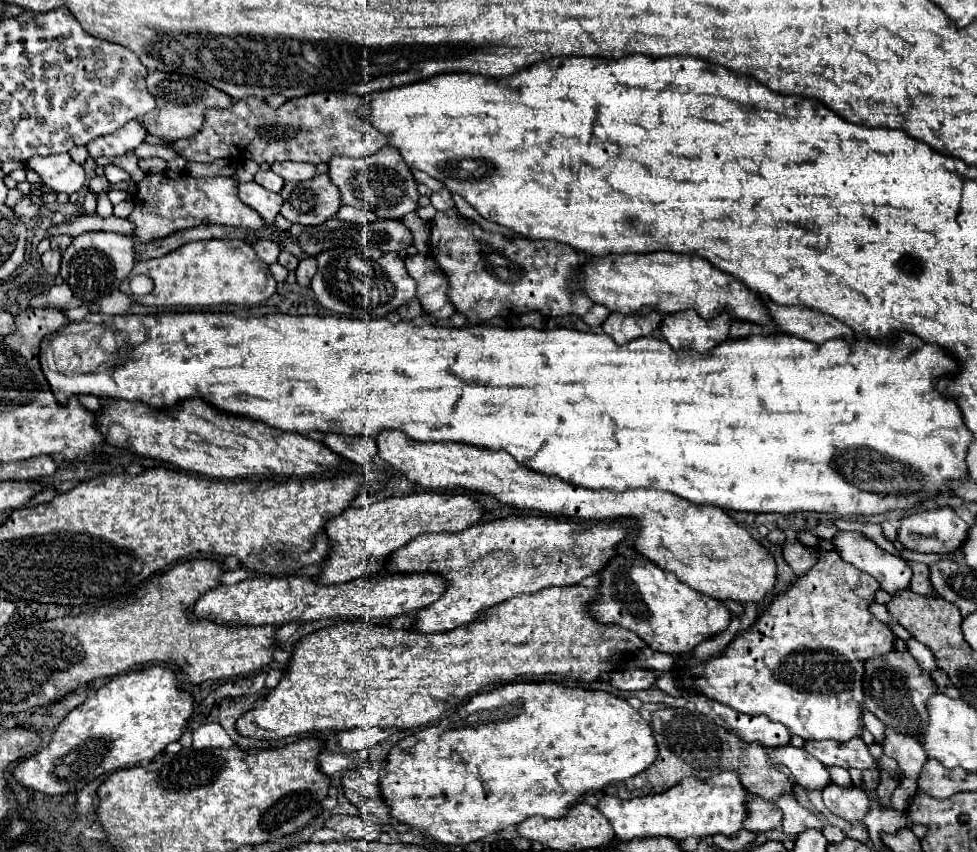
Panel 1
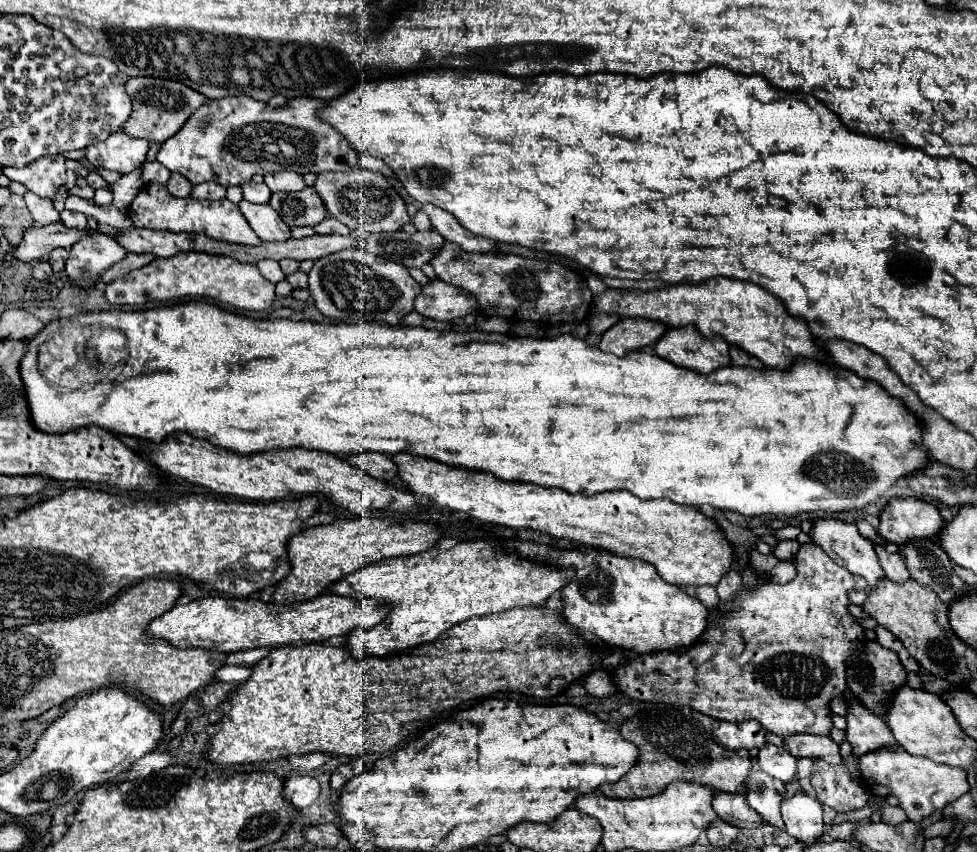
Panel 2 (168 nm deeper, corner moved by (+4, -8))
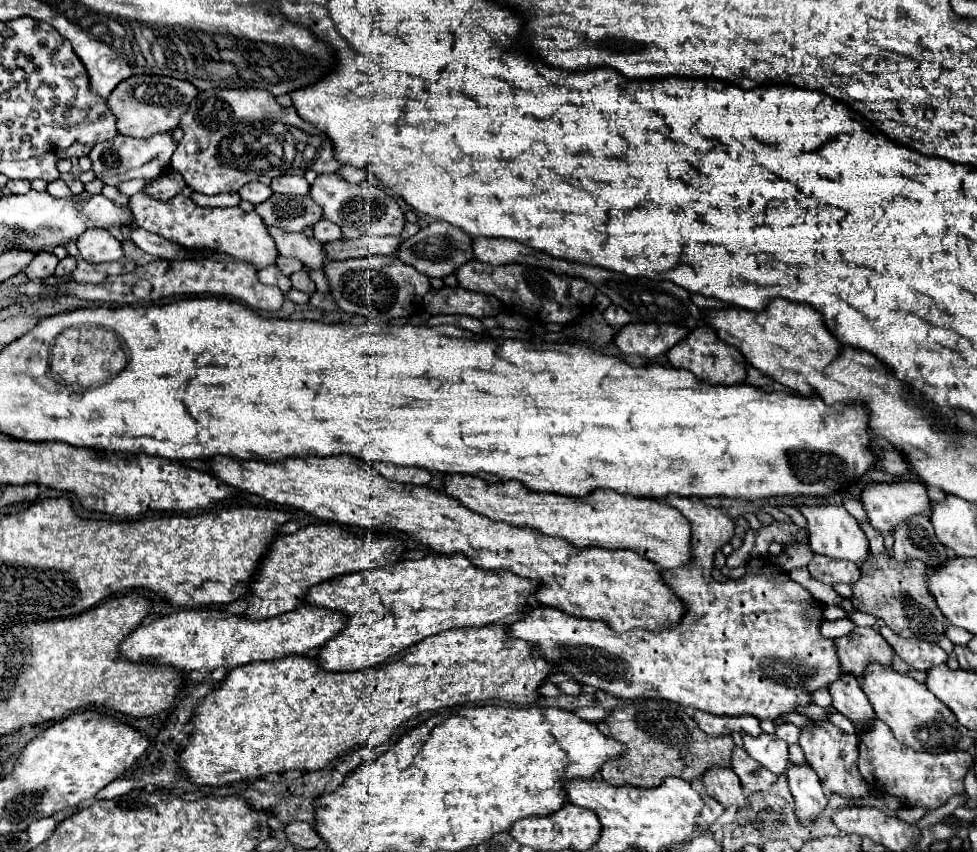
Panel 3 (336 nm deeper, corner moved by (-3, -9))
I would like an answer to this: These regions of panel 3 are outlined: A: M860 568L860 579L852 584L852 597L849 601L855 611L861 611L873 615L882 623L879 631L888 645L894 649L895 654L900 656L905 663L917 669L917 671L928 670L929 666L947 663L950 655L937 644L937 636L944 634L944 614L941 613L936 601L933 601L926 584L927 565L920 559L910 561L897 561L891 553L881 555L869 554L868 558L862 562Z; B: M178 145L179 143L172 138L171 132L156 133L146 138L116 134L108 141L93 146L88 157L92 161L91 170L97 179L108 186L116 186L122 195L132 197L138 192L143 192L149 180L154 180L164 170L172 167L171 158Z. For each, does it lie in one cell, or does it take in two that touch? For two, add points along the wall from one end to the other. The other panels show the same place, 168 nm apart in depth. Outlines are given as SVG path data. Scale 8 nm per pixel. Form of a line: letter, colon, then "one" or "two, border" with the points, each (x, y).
A: two, border (882, 625), (889, 626), (899, 636), (917, 636), (936, 643)
B: two, border (148, 180), (133, 178), (122, 181), (116, 186)

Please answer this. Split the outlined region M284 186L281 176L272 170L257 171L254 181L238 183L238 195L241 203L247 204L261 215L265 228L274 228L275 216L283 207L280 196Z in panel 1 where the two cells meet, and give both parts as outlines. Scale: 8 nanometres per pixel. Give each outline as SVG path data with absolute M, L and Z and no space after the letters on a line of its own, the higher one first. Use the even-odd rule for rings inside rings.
M272 170L267 171L257 171L255 174L254 182L263 186L263 188L273 192L273 193L281 193L281 190L284 186L284 180L282 180L281 176L275 174Z
M257 182L238 183L238 195L241 203L247 204L261 215L265 228L274 228L275 216L283 207L280 193L273 193Z

